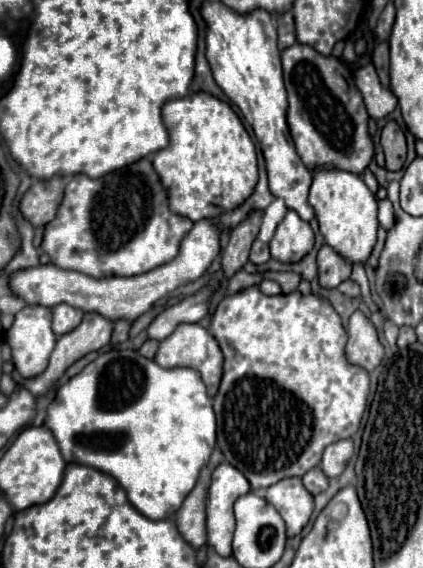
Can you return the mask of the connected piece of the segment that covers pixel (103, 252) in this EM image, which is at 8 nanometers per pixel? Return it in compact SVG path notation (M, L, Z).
M142 158L126 168L120 168L96 180L84 174L72 176L72 180L64 188L64 200L58 206L56 218L44 228L42 250L50 256L52 264L66 270L78 270L92 278L138 276L174 260L182 238L190 230L192 220L170 212L166 190L162 188L152 162L148 158Z

